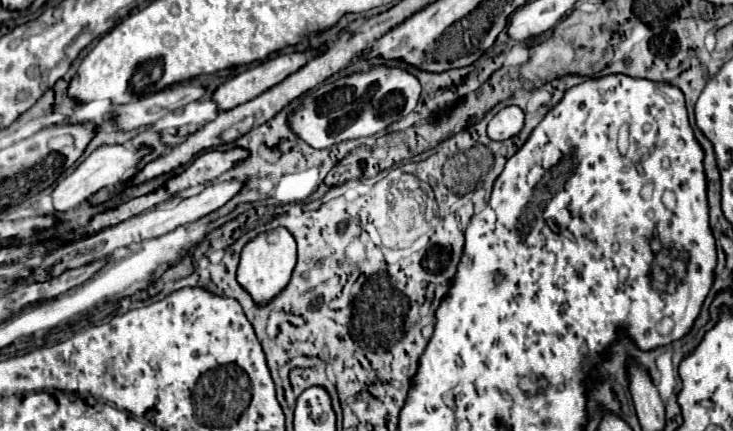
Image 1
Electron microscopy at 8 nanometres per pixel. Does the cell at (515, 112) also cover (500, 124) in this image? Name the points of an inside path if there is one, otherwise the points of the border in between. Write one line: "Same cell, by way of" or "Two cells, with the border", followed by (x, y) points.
Same cell, by way of (508, 121)

